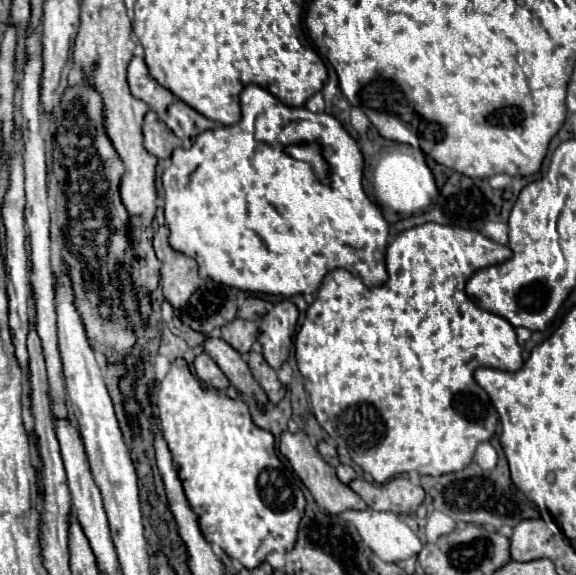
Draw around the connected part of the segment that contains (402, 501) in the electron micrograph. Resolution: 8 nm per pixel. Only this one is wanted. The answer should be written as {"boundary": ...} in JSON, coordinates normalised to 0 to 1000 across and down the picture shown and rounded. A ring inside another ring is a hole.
{"boundary":[[[688,830],[663,843],[615,833],[608,840],[608,850],[622,857],[642,885],[677,889],[688,896],[719,896],[736,871],[736,850],[712,840],[708,830]]]}

